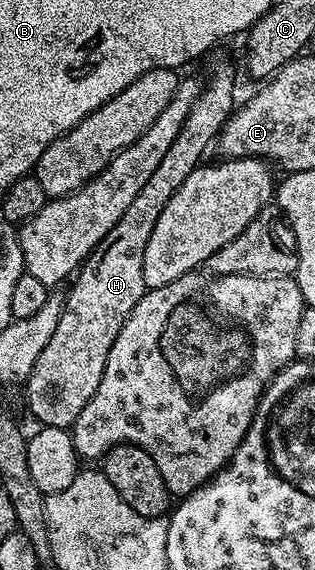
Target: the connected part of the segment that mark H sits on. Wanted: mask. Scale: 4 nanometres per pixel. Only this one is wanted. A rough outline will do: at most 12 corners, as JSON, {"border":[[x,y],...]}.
{"border":[[203,82],[160,166],[69,284],[24,384],[41,426],[73,428],[148,290],[164,205],[235,110]]}

